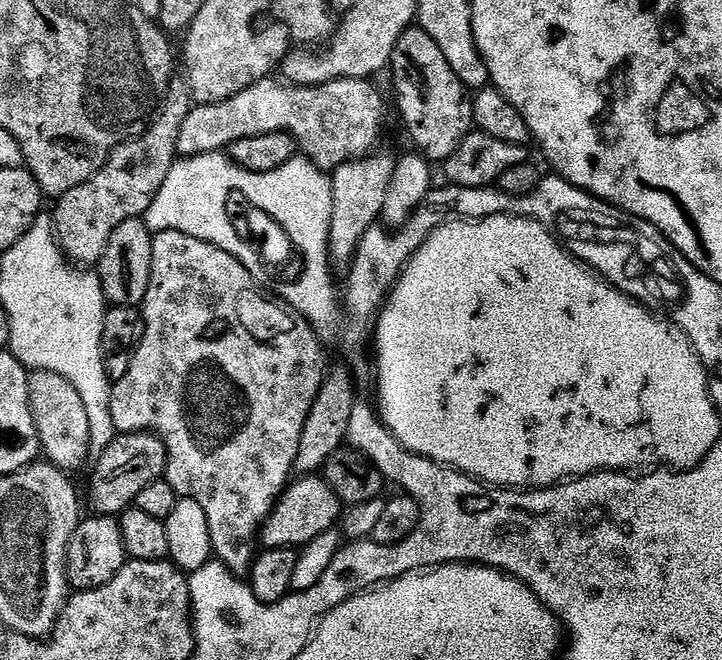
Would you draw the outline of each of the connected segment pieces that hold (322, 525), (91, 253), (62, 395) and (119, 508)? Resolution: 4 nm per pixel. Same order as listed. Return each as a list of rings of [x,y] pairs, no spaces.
[[[305,475],[303,478],[293,479],[281,492],[279,500],[272,507],[272,513],[264,521],[263,547],[303,549],[303,544],[308,544],[311,540],[326,535],[335,524],[337,527],[341,516],[340,499],[319,475]]]
[[[173,79],[164,107],[156,113],[143,133],[117,145],[97,173],[82,182],[82,186],[75,186],[74,190],[55,201],[56,238],[60,241],[60,249],[73,265],[99,265],[102,254],[106,254],[110,234],[114,234],[122,222],[139,220],[148,211],[150,202],[154,202],[158,190],[162,190],[162,182],[166,182],[170,170],[176,165],[178,134],[193,107],[187,79]]]
[[[33,371],[28,377],[28,389],[32,417],[47,463],[65,470],[82,467],[92,447],[90,418],[86,418],[86,406],[82,406],[82,394],[78,394],[78,390],[74,390],[66,378],[53,372]]]
[[[133,432],[131,434],[120,434],[117,435],[116,439],[113,440],[110,447],[105,448],[103,452],[99,453],[98,459],[100,460],[96,464],[96,469],[92,472],[92,481],[88,484],[88,496],[86,492],[86,500],[92,503],[91,511],[98,516],[111,516],[113,518],[119,517],[121,512],[126,511],[128,508],[133,507],[135,505],[136,499],[138,498],[138,494],[142,494],[142,490],[146,490],[146,486],[150,486],[150,482],[154,482],[155,480],[161,479],[165,475],[167,466],[168,466],[168,451],[166,450],[166,446],[161,442],[160,437],[150,433],[150,432]]]

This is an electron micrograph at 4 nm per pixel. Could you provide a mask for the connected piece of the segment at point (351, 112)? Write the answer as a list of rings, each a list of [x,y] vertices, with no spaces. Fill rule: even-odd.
[[[269,78],[254,84],[260,92],[256,92],[252,104],[244,104],[244,128],[236,128],[240,140],[285,132],[294,137],[307,159],[327,172],[335,171],[347,160],[363,159],[375,149],[384,126],[386,104],[373,81],[336,79],[314,87],[302,87],[277,80]]]

